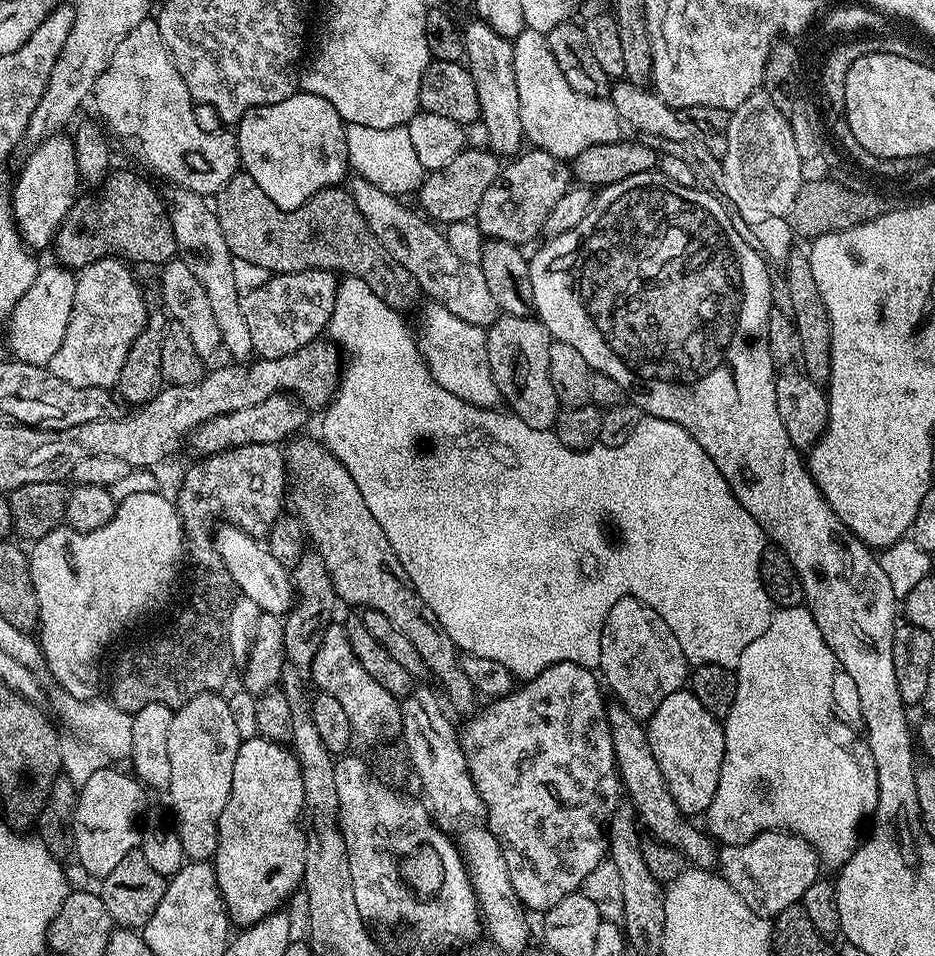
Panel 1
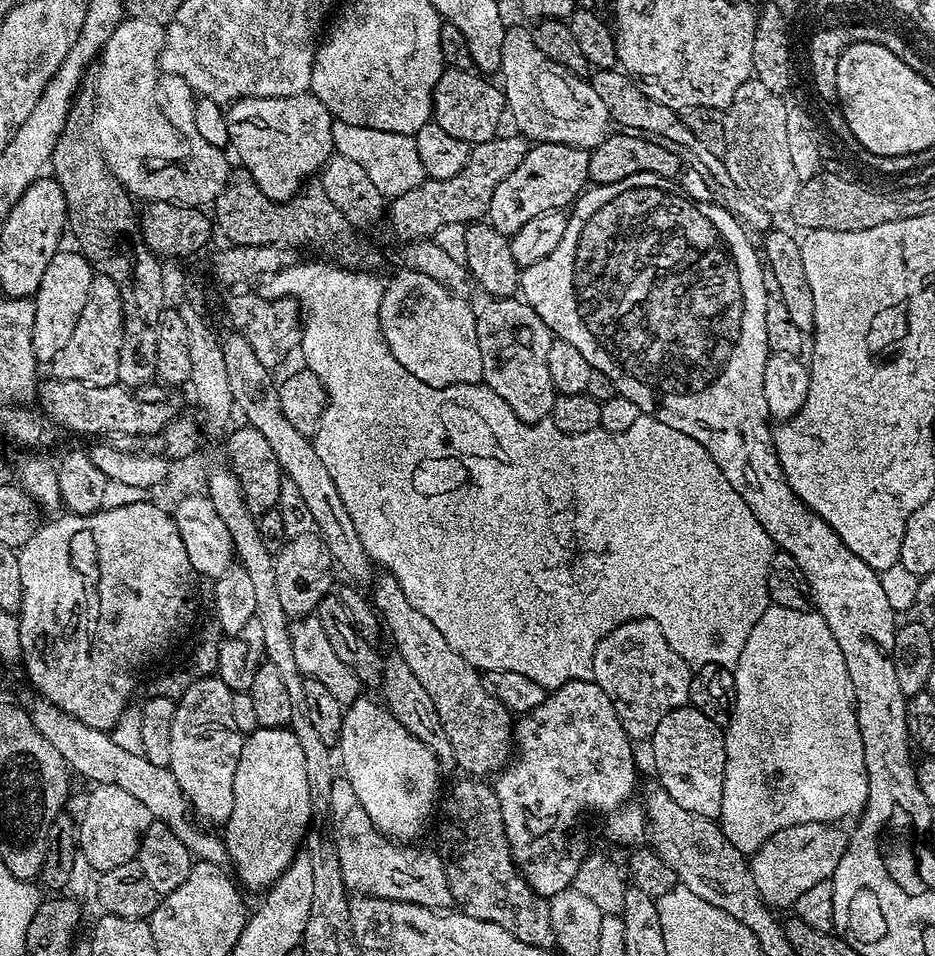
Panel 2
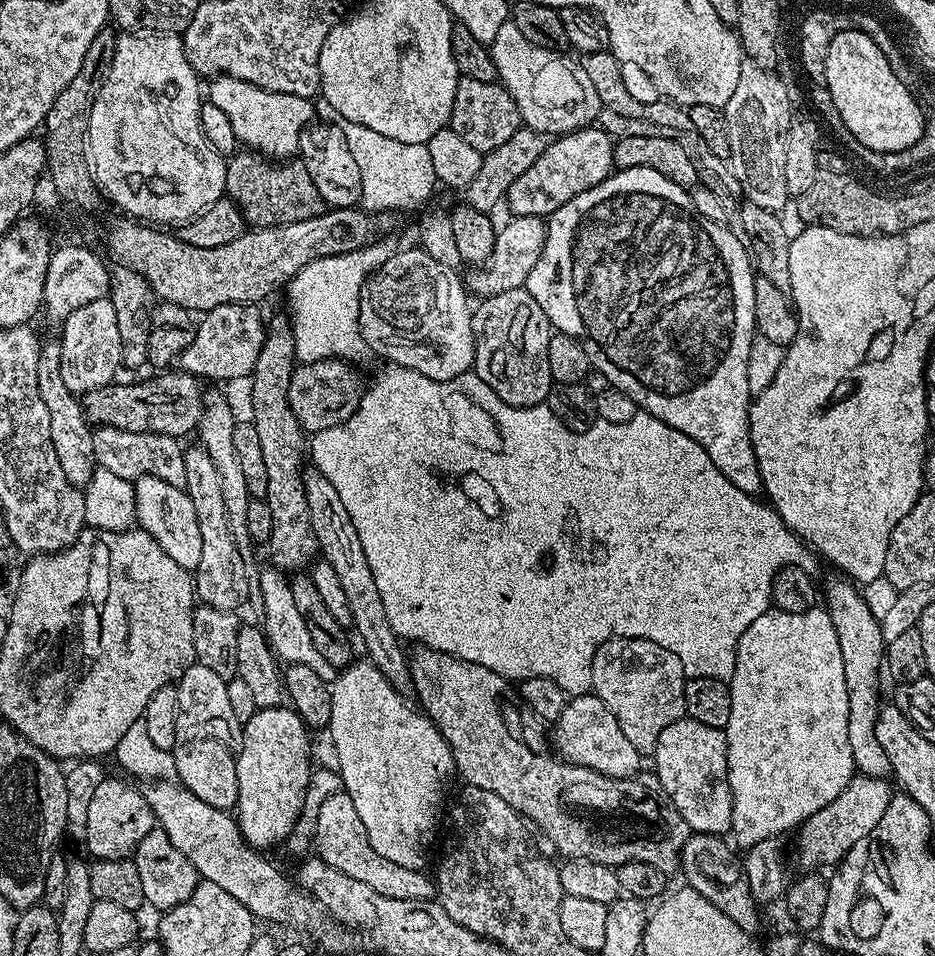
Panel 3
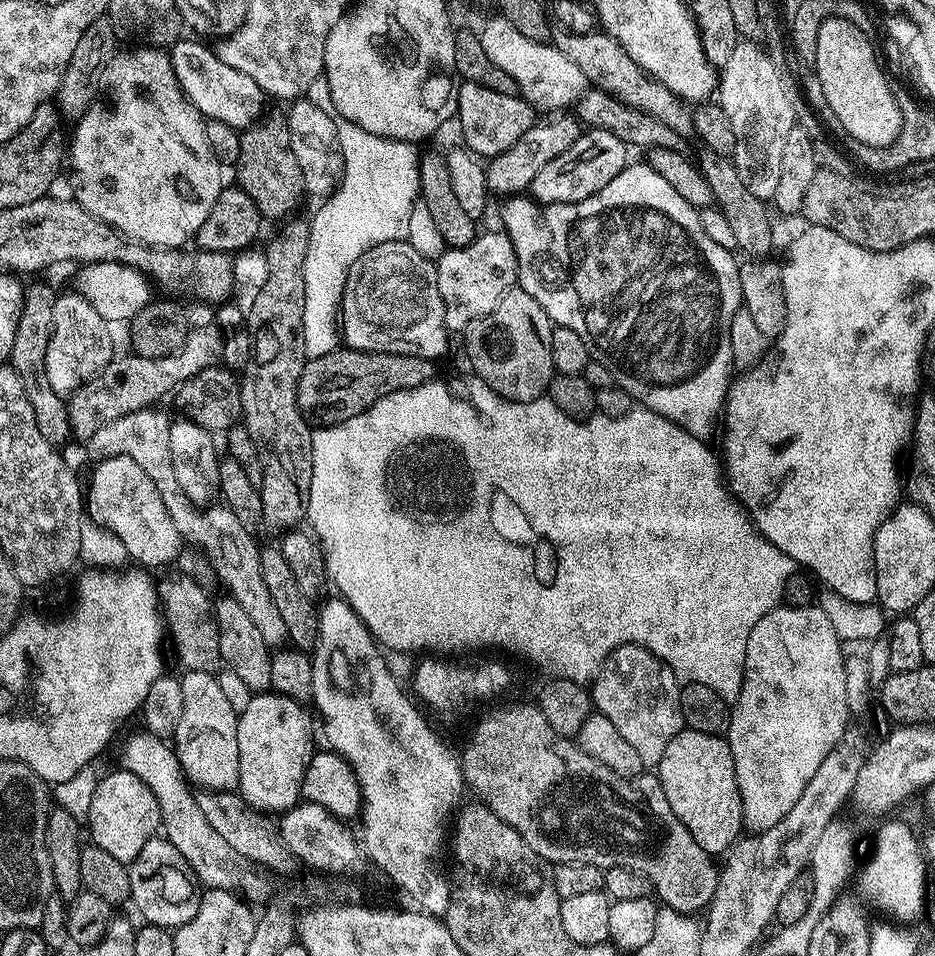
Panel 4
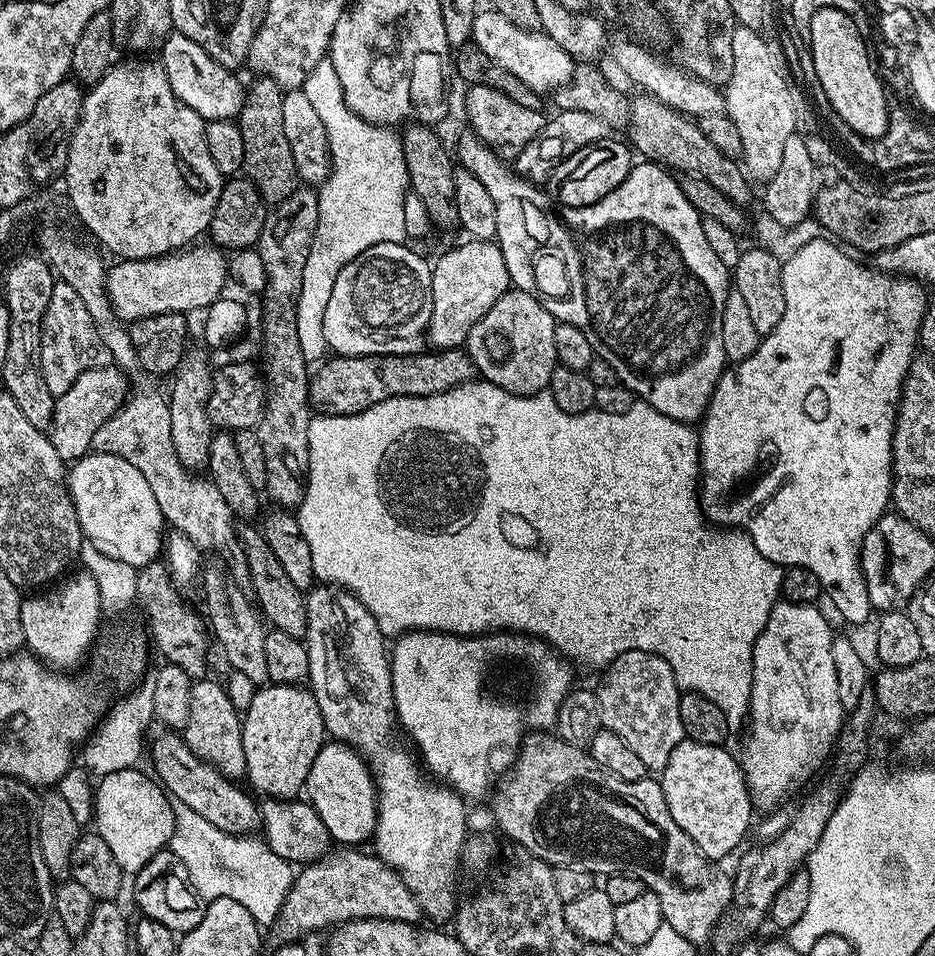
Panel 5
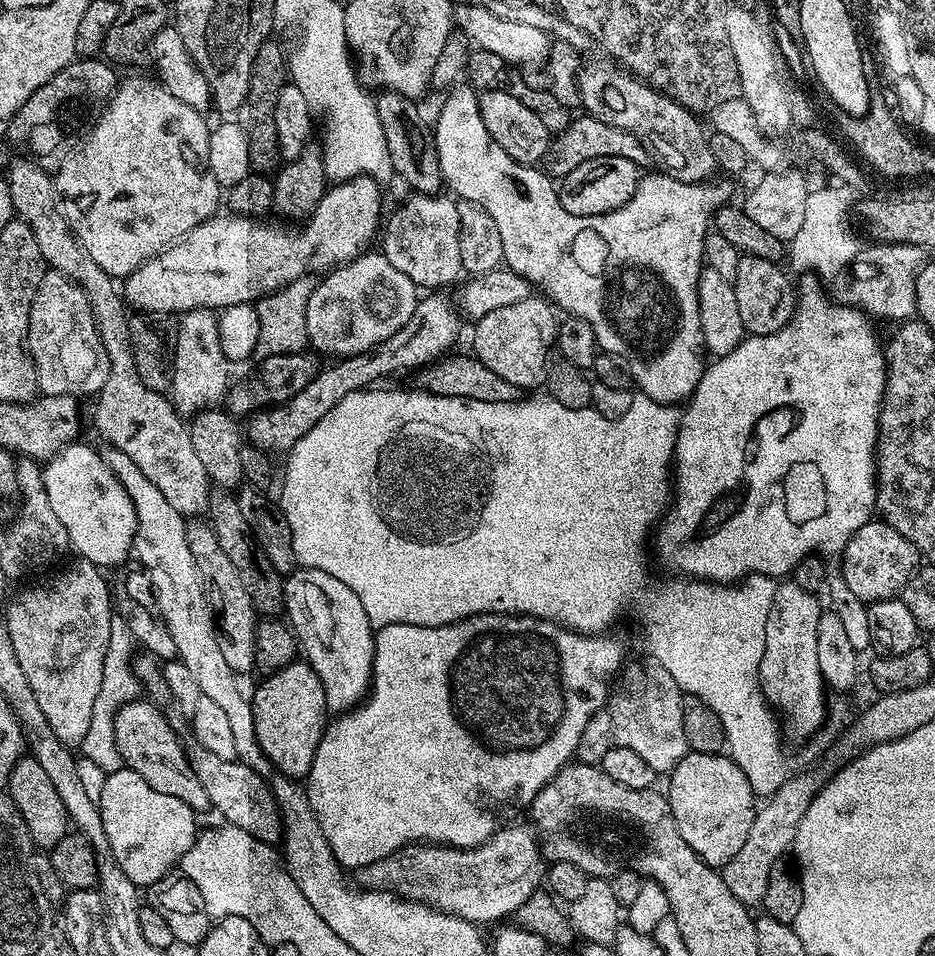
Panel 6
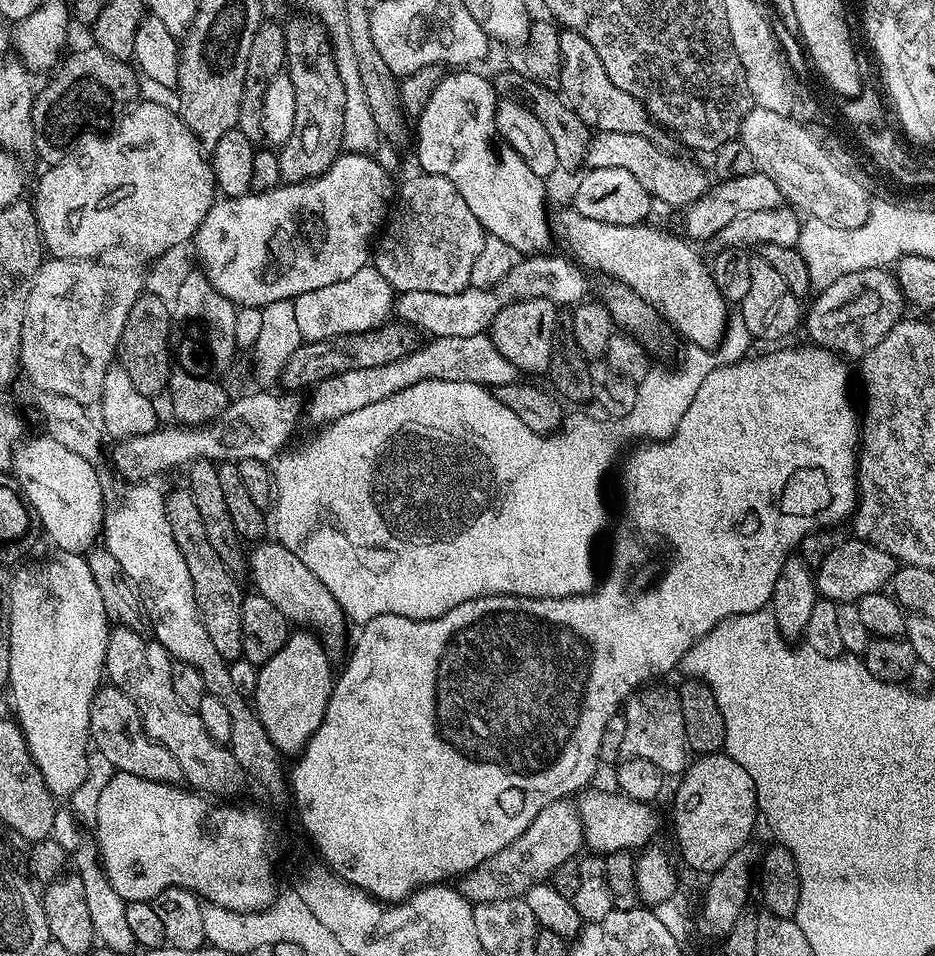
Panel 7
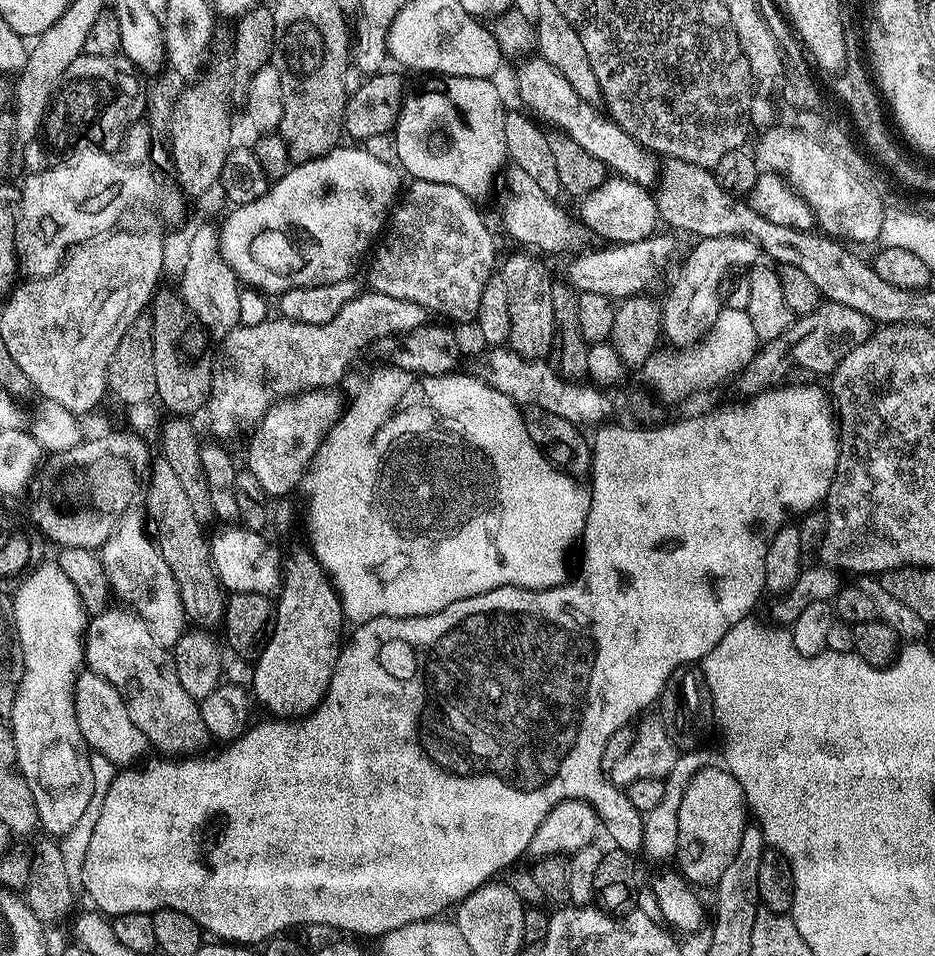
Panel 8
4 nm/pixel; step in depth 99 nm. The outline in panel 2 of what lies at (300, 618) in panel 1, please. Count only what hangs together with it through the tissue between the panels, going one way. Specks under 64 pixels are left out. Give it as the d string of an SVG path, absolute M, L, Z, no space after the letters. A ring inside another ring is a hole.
M287 478L281 479L275 507L282 514L284 527L284 545L274 556L274 582L278 586L278 599L282 601L284 613L290 618L313 615L319 609L322 598L326 598L333 591L334 565L330 546L326 546L326 538L322 538L318 522L314 522L302 494L298 494L298 486L294 486L294 482Z

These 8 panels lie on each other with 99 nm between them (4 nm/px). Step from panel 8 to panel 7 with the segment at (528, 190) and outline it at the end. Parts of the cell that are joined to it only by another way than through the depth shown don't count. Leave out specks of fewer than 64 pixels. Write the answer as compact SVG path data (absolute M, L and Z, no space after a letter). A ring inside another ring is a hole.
M565 206L561 212L553 211L550 216L550 228L566 247L572 251L571 259L585 269L594 268L612 276L613 281L625 284L634 290L649 304L655 306L685 336L688 344L697 344L700 348L715 349L724 336L730 319L730 305L718 294L718 286L714 286L711 267L700 261L700 256L687 244L689 241L675 240L666 232L651 228L648 222L618 226L610 222L597 222L595 218L586 218L578 214L576 209Z

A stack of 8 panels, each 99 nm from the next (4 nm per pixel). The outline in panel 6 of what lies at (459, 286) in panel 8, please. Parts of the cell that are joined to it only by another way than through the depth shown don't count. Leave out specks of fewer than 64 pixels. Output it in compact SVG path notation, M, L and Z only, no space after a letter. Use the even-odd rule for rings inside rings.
M411 195L395 205L396 213L389 218L388 225L386 220L382 228L384 257L398 266L398 270L402 270L402 274L414 281L420 290L444 290L447 284L462 276L458 203L451 195L444 195Z

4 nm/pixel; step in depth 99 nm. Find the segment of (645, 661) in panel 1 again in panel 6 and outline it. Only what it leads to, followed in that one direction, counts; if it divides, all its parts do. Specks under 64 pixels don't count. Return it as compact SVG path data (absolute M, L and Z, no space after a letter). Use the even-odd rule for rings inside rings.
M629 663L619 673L611 689L606 710L614 722L612 743L618 748L634 750L634 754L643 758L658 774L671 774L690 751L686 730L682 730L685 693L680 691L678 682L674 682L674 678L670 678L668 671L662 670L660 664L647 663Z

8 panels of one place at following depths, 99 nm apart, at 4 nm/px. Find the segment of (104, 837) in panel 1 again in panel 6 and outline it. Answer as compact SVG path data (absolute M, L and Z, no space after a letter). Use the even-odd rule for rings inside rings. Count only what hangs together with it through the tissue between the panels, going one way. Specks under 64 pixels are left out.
M125 766L105 775L98 807L102 814L102 826L106 826L112 856L122 874L126 874L126 878L137 886L150 886L169 875L198 835L198 816L190 806L173 795L154 790Z

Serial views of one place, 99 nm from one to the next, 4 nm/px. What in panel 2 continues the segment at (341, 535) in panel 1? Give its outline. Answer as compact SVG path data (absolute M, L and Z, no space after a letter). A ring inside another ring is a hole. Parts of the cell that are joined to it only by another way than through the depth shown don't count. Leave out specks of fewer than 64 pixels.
M390 574L375 581L370 598L386 632L392 635L394 650L417 675L418 682L434 701L434 710L442 718L442 730L450 738L452 757L464 774L472 778L488 778L499 773L508 763L514 752L514 716L508 708L492 693L485 677L462 654L458 654L442 638L438 626L419 612L406 598L400 584Z

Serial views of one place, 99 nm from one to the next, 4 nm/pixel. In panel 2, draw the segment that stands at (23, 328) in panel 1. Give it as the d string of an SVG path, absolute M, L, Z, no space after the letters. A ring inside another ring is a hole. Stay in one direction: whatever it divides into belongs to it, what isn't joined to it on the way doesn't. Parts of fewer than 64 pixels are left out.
M61 250L50 258L50 266L46 266L46 274L42 274L40 291L35 293L34 334L32 345L36 351L37 361L50 362L70 342L70 334L74 334L74 326L82 314L82 306L86 306L86 298L90 294L94 271L91 263L79 250Z

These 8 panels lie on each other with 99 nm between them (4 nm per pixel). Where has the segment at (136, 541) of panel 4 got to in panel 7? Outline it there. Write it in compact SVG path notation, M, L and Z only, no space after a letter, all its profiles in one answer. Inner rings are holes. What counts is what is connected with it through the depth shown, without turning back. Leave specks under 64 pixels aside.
M40 434L37 440L27 440L15 449L10 468L36 514L43 535L49 536L57 549L87 553L101 535L106 511L97 465L82 454L74 454L74 450L66 450L62 442L54 442L50 435Z

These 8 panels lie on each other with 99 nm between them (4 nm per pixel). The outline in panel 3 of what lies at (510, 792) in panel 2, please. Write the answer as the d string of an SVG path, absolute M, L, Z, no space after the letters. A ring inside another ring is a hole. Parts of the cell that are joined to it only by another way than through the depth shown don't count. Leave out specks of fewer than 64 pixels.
M594 694L574 696L565 703L562 714L551 725L550 740L561 760L586 766L615 780L635 777L641 771L642 754L634 750L634 745L626 739L626 734L622 734L618 718L606 710L606 702Z

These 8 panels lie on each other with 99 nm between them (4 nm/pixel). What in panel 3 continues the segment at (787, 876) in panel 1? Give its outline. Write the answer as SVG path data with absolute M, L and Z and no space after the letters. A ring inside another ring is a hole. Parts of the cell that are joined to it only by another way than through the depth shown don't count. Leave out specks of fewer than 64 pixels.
M853 775L852 781L842 790L834 802L830 802L818 814L814 814L800 825L796 836L796 860L804 870L831 869L839 865L846 853L854 846L854 842L862 842L878 826L886 806L894 795L893 789L888 789L887 779L878 776Z

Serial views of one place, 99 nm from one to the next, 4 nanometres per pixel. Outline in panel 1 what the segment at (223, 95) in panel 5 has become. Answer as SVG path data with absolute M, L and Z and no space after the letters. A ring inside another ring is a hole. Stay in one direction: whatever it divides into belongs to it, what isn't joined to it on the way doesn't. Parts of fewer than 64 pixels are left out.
M297 90L290 98L247 112L235 125L234 135L243 171L282 210L302 206L314 194L337 187L350 172L345 123L338 110L314 94Z

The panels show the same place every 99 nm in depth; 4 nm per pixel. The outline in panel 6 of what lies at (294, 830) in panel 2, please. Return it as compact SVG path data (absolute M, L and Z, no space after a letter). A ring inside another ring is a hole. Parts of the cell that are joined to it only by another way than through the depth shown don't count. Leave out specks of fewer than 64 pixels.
M293 662L282 670L265 675L256 685L256 693L252 699L252 713L254 714L254 734L258 736L258 746L262 746L273 769L288 777L307 777L310 766L314 762L314 754L324 737L324 729L330 723L330 709L318 674L314 674L314 670L307 662Z

